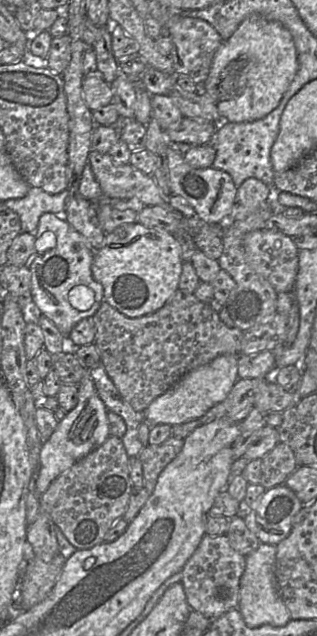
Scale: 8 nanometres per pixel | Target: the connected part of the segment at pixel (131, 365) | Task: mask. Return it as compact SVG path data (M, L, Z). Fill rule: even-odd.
M177 290L174 295L165 303L165 305L158 310L157 312L143 316L140 318L129 318L118 310L113 308L110 304L103 301L98 311L92 316L96 334L94 339L94 344L96 345L98 351L101 355L101 364L104 366L108 376L113 381L114 385L118 389L122 398L136 411L143 412L150 403L156 399L157 397L164 394L168 391L174 384L176 384L185 374L188 372L197 369L200 366L208 364L213 359L220 355L224 354L231 354L231 355L239 355L240 354L240 346L241 340L244 334L244 331L240 330L237 327L228 327L226 326L221 319L217 312L215 312L209 304L203 303L199 301L194 294L183 293L181 290Z

